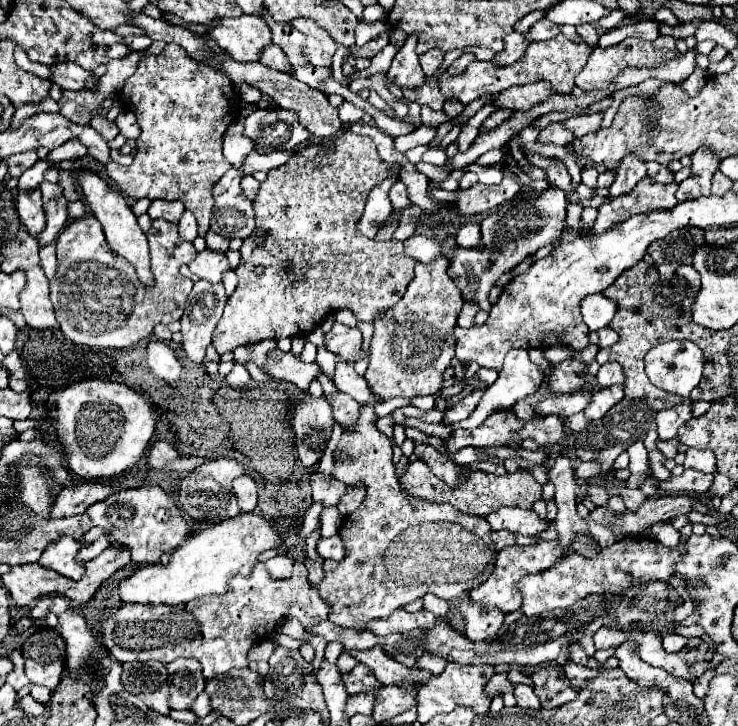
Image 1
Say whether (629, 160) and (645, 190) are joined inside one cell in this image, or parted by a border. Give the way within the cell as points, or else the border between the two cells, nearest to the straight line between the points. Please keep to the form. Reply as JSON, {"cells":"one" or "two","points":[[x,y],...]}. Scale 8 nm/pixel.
{"cells":"two","points":[[611,199],[630,193],[638,184],[638,181],[647,176]]}

